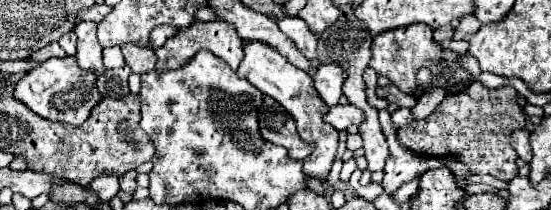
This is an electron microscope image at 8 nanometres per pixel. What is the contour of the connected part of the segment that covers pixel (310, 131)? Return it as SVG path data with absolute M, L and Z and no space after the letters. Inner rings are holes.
M246 42L244 44L244 60L240 62L238 68L238 76L246 78L252 86L256 86L262 94L274 98L278 104L284 106L284 110L288 110L296 122L296 130L300 134L300 138L314 146L312 154L308 154L304 158L304 170L308 176L318 178L318 180L326 180L332 160L336 156L336 146L338 146L338 132L324 122L324 114L328 112L328 106L322 102L322 98L318 96L318 92L314 90L314 82L312 78L304 72L298 70L296 66L292 66L290 62L284 62L284 58L274 52L274 48L262 44L262 42Z

